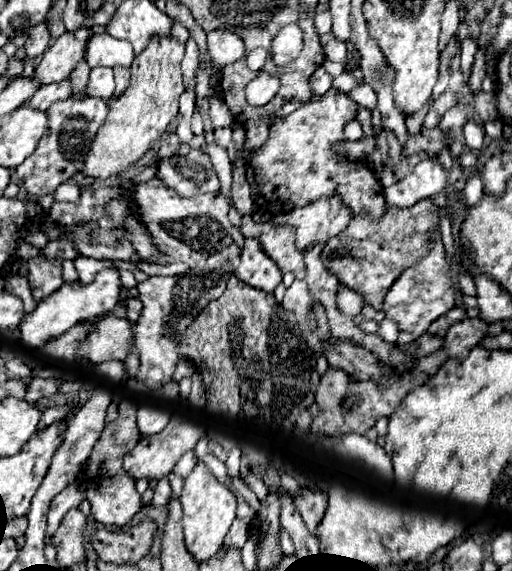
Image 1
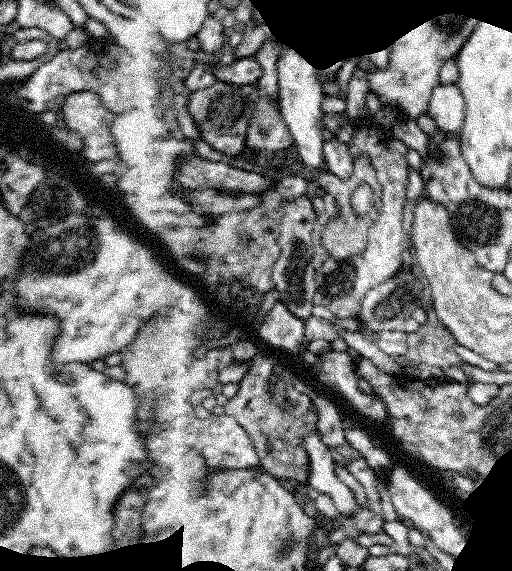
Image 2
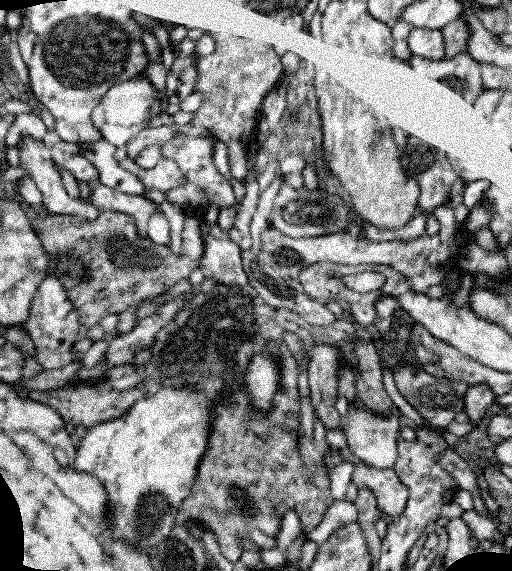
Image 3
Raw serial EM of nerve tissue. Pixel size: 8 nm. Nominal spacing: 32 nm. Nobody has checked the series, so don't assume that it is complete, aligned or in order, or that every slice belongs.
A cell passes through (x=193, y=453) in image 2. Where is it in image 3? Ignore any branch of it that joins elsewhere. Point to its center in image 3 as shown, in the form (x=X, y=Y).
(x=17, y=336)

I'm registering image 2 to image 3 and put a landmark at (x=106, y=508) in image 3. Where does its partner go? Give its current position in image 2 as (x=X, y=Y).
(x=39, y=308)

